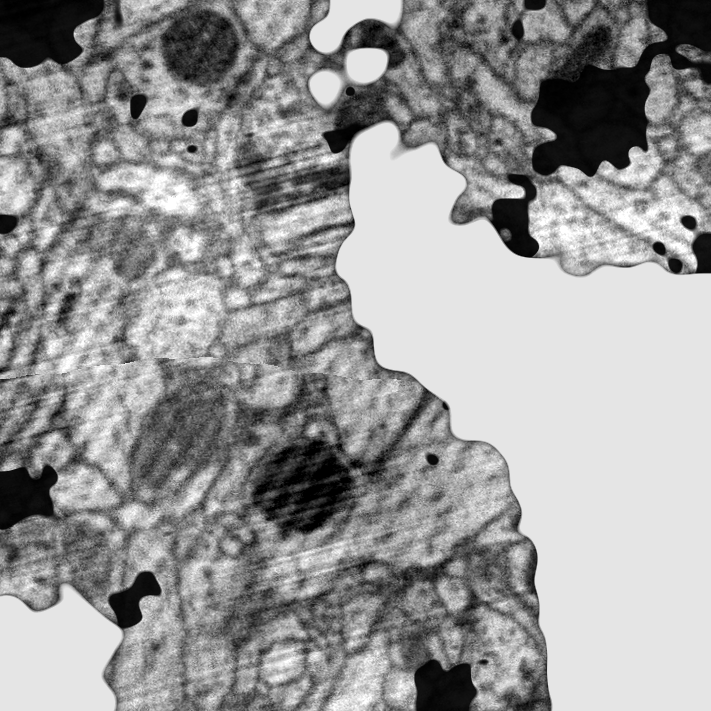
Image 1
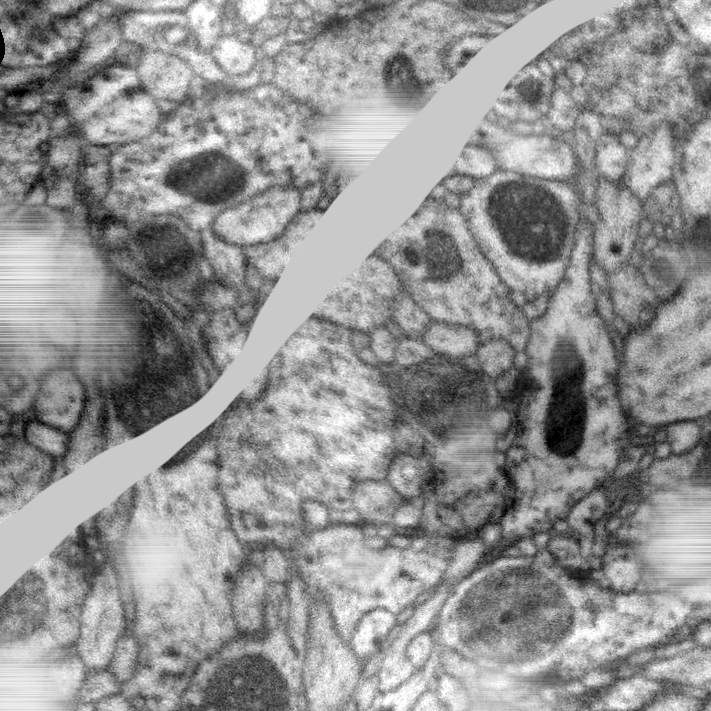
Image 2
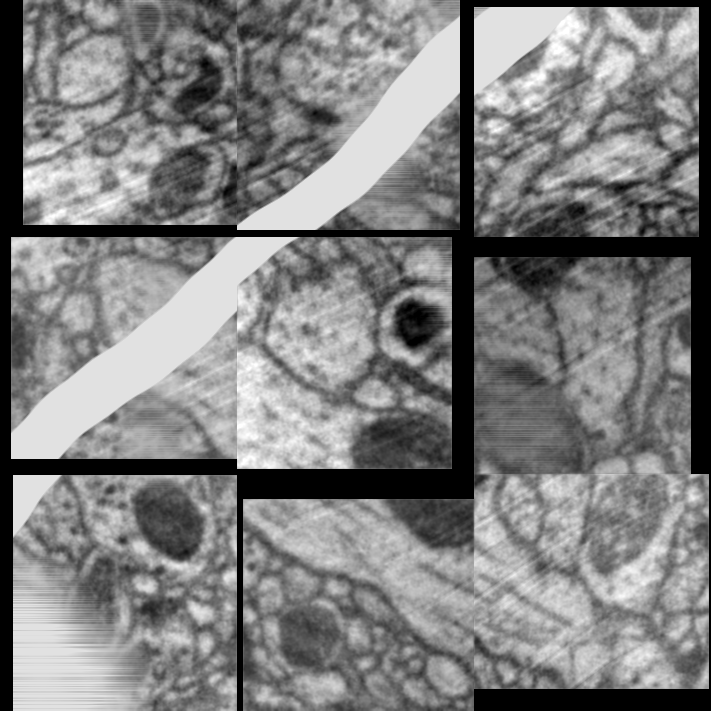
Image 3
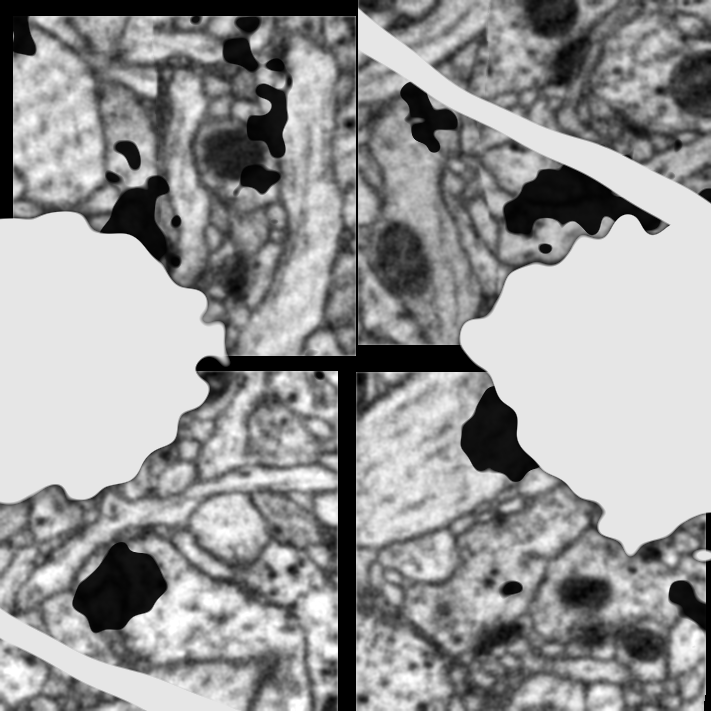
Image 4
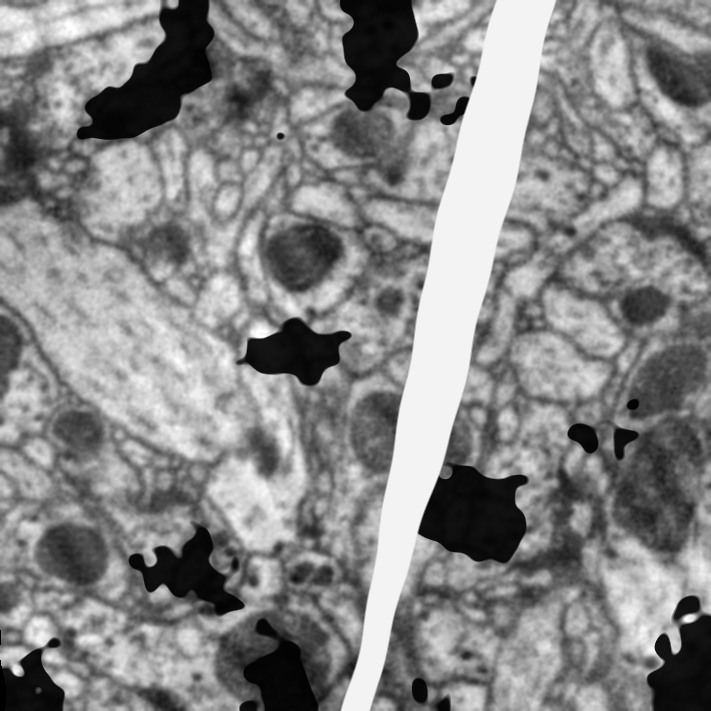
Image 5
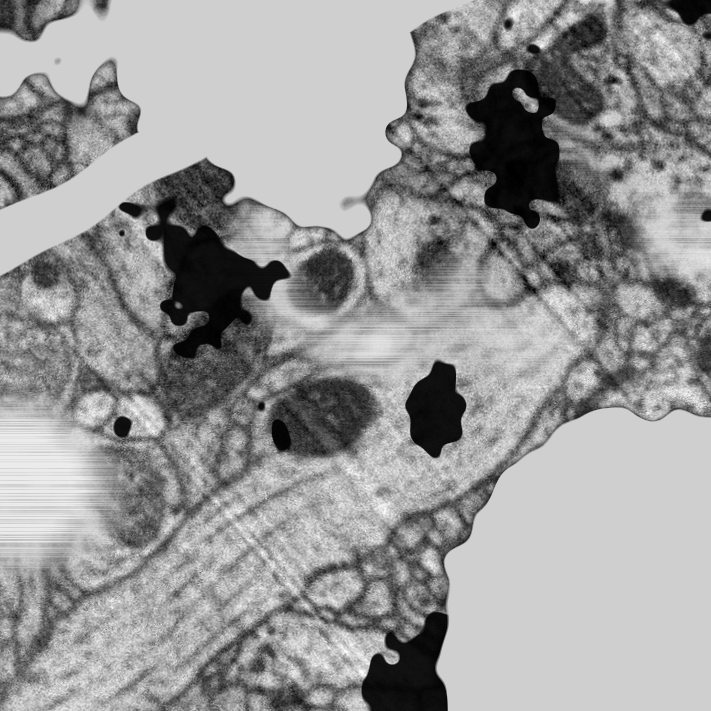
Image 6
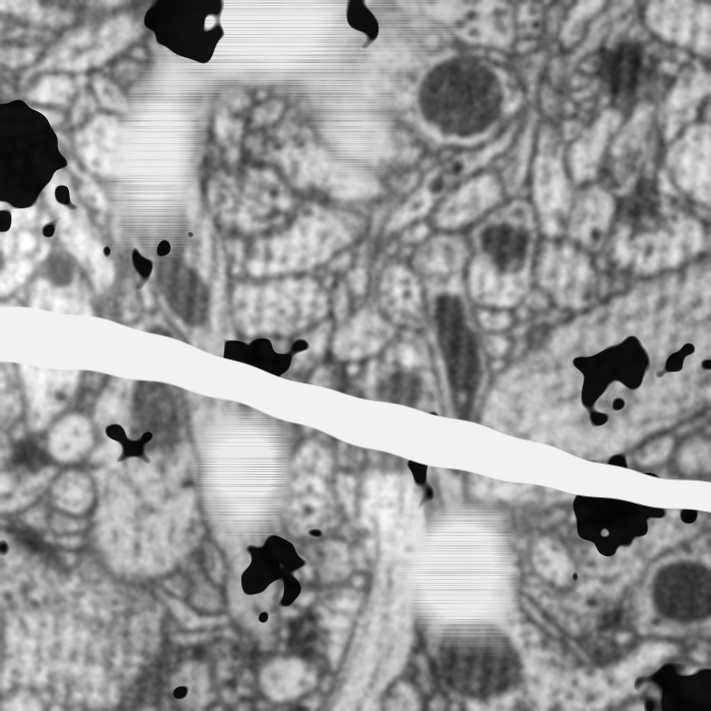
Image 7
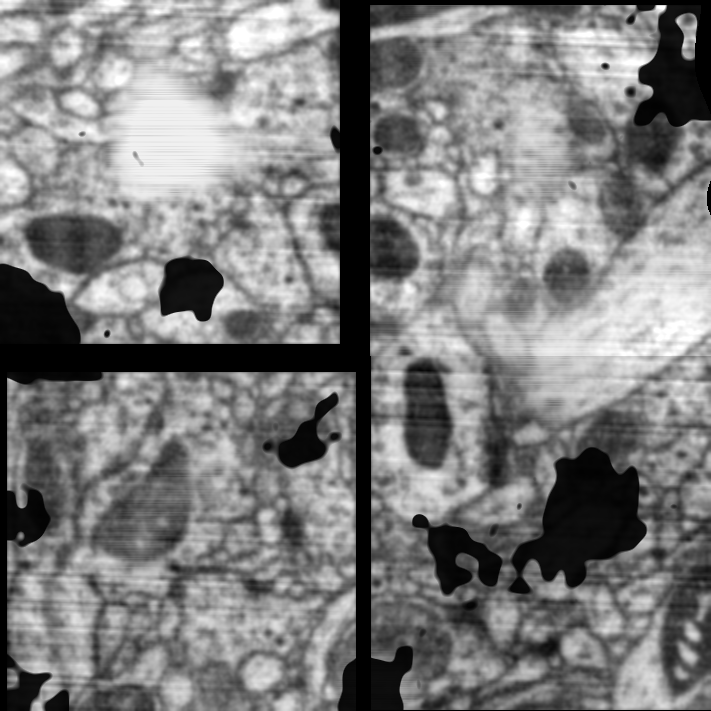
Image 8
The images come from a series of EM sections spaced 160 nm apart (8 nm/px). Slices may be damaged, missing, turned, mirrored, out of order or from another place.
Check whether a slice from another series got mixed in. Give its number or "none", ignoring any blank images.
none

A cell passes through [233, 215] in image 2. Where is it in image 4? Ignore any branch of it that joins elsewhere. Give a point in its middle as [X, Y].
[541, 234]

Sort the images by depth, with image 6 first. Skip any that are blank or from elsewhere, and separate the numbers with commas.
6, 3, 1, 4, 7, 5, 2, 8

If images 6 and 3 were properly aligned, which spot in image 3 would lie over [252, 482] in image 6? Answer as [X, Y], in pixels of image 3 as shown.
[507, 522]

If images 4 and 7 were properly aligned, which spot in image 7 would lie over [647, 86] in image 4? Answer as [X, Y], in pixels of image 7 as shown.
[392, 95]

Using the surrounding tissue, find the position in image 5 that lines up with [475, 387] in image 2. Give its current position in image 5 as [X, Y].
[360, 420]

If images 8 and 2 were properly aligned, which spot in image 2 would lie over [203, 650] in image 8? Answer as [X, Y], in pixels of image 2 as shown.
[338, 608]

